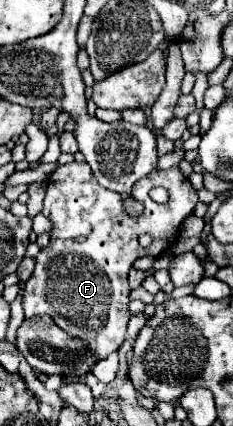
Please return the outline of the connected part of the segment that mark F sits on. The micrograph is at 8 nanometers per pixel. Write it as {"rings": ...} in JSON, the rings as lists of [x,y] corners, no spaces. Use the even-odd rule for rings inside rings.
{"rings":[[[68,163],[60,165],[46,181],[46,199],[42,213],[54,223],[50,245],[36,257],[32,277],[26,281],[22,295],[22,307],[26,317],[50,315],[58,327],[72,337],[80,337],[102,359],[118,351],[130,319],[128,311],[128,271],[140,257],[160,257],[162,251],[180,235],[184,219],[194,211],[198,193],[188,177],[178,167],[168,171],[152,171],[140,179],[132,191],[144,191],[144,213],[138,219],[130,219],[122,213],[120,193],[102,187],[92,175],[90,165]],[[152,187],[164,187],[170,193],[166,205],[158,205],[150,199]],[[150,233],[154,243],[142,247],[138,237]]]}

